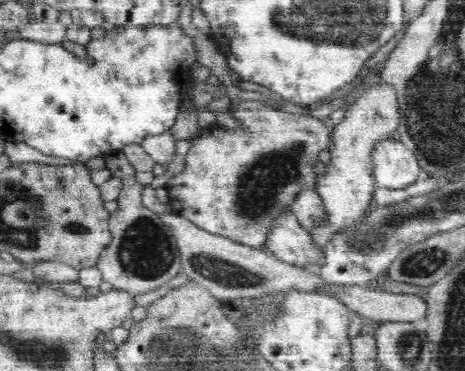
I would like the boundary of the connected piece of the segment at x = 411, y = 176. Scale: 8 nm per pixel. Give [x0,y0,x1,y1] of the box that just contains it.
[371,140,423,189]

